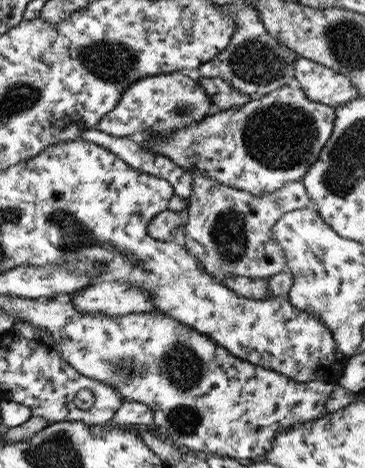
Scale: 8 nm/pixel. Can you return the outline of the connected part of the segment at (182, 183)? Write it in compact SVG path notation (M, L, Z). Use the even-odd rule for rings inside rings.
M96 128L83 130L77 138L86 142L93 142L96 146L109 150L114 156L123 160L130 168L135 168L140 172L166 180L172 186L174 195L182 198L184 201L188 200L190 202L188 204L188 220L186 220L183 230L183 247L186 248L186 254L194 256L203 266L203 271L206 271L218 282L221 283L221 280L225 276L230 275L264 279L287 270L284 254L282 254L280 246L272 240L271 228L286 212L311 206L310 198L308 198L301 181L286 182L286 185L282 189L278 189L278 191L274 191L270 195L254 197L246 192L222 186L222 184L218 184L218 182L210 180L206 176L200 176L198 171L188 172L182 167L176 166L165 156L149 153L140 146L136 138L110 136L109 134L100 132Z

